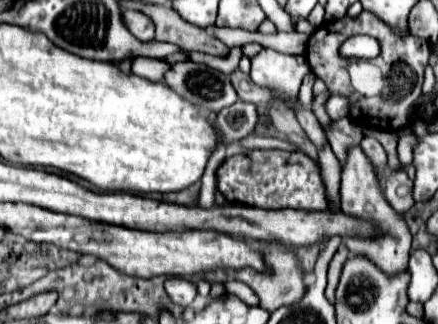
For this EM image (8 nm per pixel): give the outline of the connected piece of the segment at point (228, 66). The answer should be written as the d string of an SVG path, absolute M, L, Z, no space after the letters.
M240 47L232 49L230 57L212 57L212 55L204 55L204 53L196 53L196 51L180 51L184 55L188 55L190 61L196 61L196 63L208 63L210 67L222 71L222 73L232 73L236 67L238 67L238 61L240 61Z

